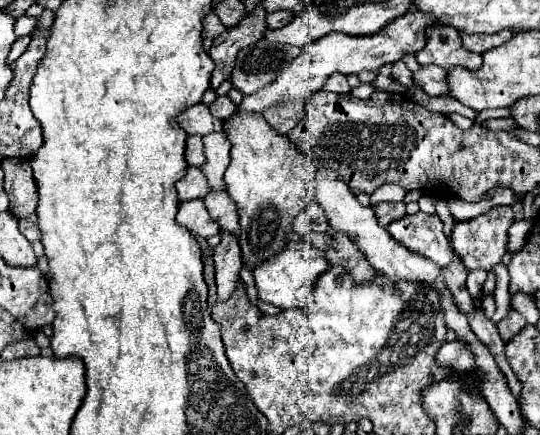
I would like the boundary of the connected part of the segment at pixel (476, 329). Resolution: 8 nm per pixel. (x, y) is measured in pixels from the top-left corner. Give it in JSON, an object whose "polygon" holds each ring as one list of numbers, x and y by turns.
{"polygon":[[480,296,474,298,474,308,476,308,476,310,474,310,472,316,468,316,470,328,472,328,472,332,488,346,488,350,492,352,496,364,502,368,502,372,504,372,504,376,506,376,506,380,508,380,508,386,510,386,512,394,518,398,520,382,518,382,518,378,516,378,514,372,510,370,510,364,508,364,506,358,504,358,504,342,502,342,502,338,500,338,500,334,498,334,498,328,496,328,496,324,494,324,492,320,488,320,488,318,484,316,484,310,482,310,482,304,480,304,480,302,482,302]]}

